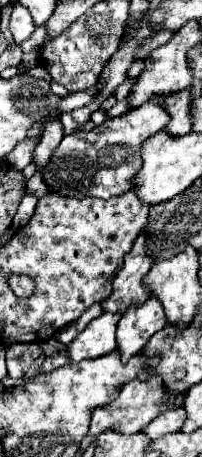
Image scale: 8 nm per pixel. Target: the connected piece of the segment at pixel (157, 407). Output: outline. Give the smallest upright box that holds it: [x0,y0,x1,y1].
[90,378,170,436]

